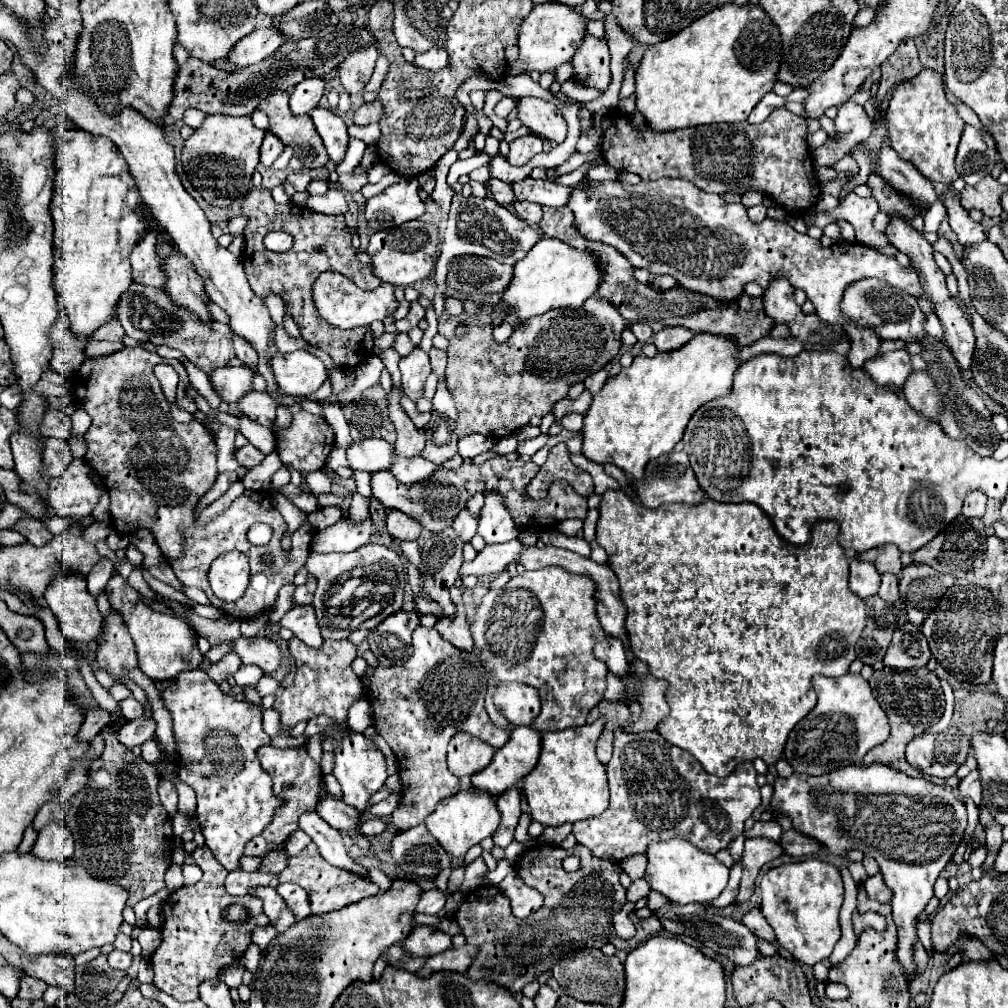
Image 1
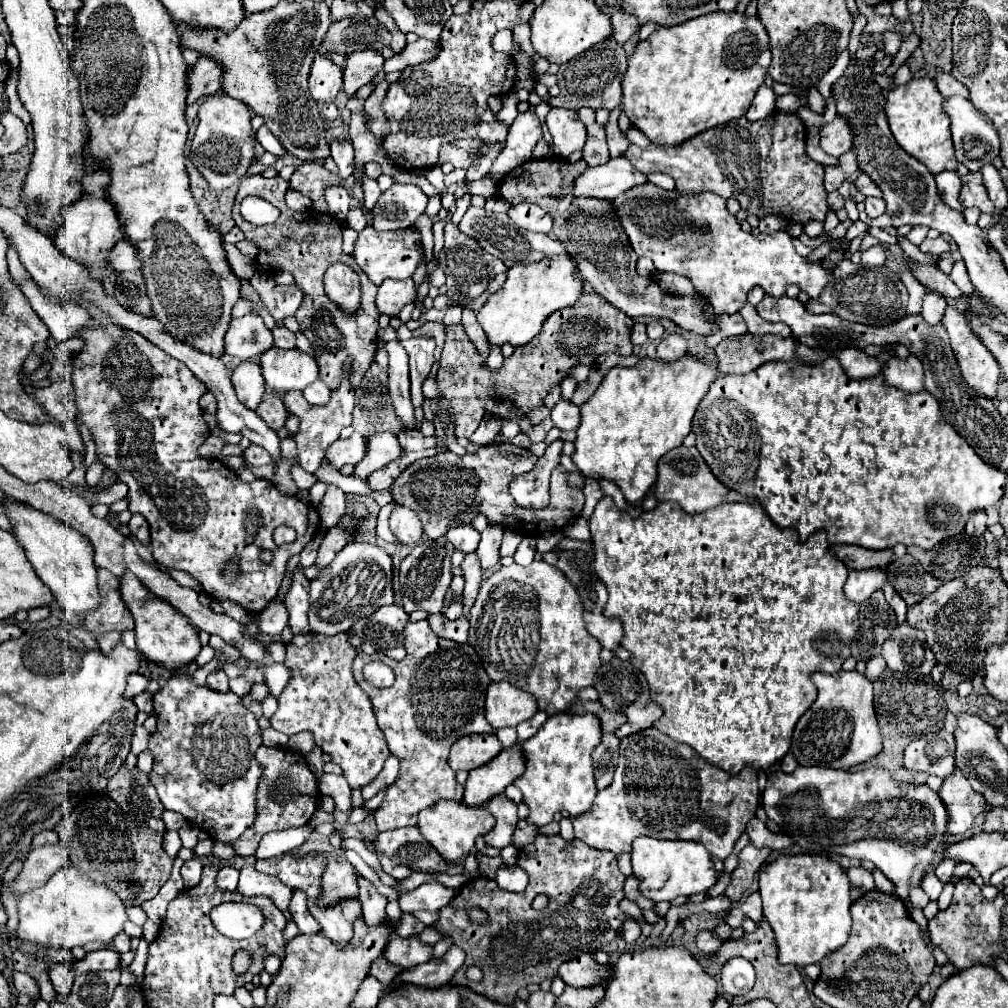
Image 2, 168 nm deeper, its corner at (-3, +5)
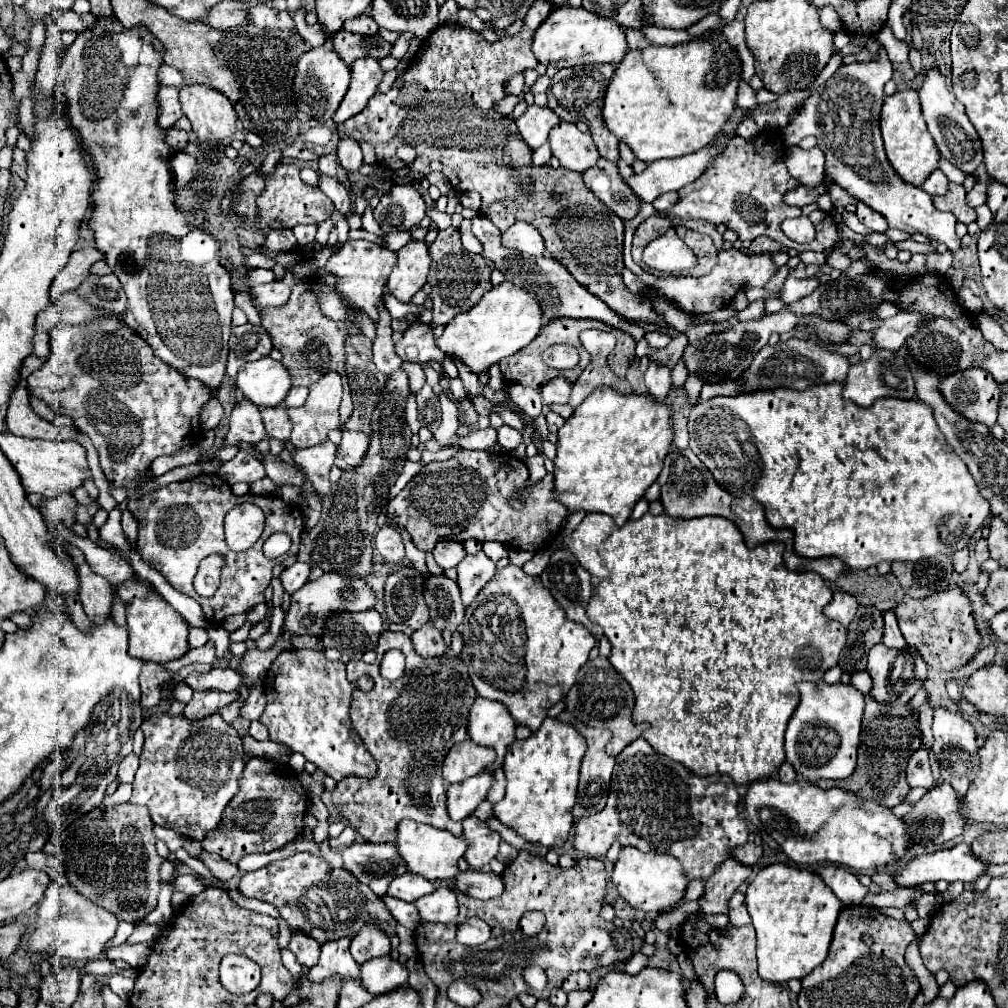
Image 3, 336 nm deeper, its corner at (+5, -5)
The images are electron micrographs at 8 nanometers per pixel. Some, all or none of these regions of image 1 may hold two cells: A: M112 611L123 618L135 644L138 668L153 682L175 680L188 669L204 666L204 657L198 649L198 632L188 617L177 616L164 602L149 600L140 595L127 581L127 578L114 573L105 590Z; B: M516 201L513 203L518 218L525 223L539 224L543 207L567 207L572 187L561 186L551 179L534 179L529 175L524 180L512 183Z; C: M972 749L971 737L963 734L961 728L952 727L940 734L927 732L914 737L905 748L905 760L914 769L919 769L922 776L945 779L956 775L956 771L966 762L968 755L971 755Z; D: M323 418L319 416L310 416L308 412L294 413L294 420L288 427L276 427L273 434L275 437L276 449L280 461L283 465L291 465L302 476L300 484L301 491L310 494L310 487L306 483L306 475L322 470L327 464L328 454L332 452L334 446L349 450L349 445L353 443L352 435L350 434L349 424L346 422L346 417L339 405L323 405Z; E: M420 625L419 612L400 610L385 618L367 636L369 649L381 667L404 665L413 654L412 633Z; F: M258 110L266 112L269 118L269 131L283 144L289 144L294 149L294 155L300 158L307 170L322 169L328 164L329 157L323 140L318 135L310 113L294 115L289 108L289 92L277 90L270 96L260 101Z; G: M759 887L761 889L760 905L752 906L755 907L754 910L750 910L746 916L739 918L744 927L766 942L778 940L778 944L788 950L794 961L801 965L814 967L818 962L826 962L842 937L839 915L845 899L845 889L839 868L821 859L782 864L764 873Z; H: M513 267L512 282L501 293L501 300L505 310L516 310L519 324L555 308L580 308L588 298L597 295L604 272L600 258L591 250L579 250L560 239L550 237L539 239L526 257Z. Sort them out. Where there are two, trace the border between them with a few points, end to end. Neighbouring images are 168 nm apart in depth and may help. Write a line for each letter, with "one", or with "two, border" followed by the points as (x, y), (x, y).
A: one
B: two, border (516, 201), (533, 201), (543, 206)
C: one
D: two, border (323, 418), (333, 431), (335, 445)
E: one
F: one
G: two, border (759, 905), (761, 914), (775, 933), (777, 939)
H: one

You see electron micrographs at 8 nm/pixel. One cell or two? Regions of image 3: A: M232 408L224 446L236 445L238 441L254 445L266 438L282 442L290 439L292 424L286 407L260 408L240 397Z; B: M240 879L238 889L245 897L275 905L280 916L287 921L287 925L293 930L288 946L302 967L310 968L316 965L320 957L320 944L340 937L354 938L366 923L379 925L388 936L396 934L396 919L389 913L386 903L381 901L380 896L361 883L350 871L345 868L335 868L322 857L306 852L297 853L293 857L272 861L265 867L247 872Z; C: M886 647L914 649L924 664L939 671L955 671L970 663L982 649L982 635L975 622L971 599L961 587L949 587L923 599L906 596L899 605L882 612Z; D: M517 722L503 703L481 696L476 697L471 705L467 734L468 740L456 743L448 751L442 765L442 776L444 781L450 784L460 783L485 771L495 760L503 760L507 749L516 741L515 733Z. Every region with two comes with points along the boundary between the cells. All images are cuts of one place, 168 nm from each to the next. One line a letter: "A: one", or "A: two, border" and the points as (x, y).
A: two, border (260, 408), (259, 414), (262, 425), (268, 437)
B: two, border (293, 931), (298, 929), (311, 936), (319, 944)
C: two, border (893, 610), (897, 626), (907, 646)
D: two, border (470, 739), (492, 748), (497, 758)

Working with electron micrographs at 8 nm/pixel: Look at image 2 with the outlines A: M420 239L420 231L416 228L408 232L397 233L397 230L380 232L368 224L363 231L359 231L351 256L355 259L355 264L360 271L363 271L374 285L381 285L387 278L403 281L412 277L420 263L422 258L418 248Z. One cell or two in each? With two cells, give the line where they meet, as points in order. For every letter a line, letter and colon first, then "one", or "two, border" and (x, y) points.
A: one

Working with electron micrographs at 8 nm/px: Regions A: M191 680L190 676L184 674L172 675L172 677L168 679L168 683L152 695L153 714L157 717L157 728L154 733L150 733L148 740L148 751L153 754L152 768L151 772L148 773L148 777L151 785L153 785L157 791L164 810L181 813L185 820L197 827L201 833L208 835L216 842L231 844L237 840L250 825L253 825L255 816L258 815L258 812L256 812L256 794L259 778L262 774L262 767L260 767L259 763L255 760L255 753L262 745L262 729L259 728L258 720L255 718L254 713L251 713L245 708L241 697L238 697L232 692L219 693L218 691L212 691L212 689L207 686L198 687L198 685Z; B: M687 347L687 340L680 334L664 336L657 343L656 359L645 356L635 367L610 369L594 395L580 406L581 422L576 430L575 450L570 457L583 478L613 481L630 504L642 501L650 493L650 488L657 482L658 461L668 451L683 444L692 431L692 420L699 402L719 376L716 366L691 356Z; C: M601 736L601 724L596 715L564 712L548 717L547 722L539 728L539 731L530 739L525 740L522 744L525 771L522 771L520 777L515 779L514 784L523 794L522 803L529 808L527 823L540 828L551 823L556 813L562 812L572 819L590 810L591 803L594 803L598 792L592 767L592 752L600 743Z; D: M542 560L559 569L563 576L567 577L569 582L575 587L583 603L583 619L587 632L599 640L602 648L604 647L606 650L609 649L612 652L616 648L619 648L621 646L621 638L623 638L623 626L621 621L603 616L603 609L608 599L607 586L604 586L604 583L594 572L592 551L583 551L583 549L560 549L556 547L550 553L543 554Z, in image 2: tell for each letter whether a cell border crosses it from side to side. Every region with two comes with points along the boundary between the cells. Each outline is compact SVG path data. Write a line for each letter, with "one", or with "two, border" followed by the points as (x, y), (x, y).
A: one
B: two, border (687, 354), (669, 362), (656, 359)
C: one
D: one

